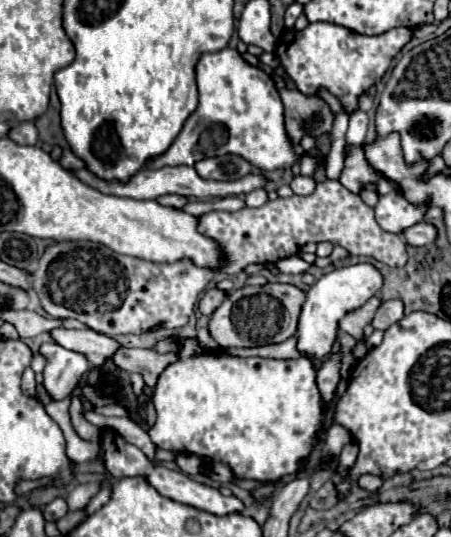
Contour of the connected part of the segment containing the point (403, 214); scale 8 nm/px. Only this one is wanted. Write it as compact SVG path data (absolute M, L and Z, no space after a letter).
M391 191L379 197L379 203L375 207L375 219L385 231L401 233L401 229L419 223L425 211L427 209L417 209L417 205L409 205L409 201L401 197L401 193Z

